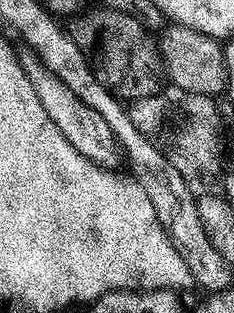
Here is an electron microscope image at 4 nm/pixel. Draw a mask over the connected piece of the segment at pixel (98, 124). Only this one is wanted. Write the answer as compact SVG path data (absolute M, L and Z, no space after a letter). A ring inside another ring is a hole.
M33 63L32 66L28 65L25 71L31 81L31 87L35 89L35 96L38 97L42 109L45 109L46 115L50 117L66 141L73 145L75 151L84 159L90 160L96 167L104 170L117 170L116 167L120 163L123 164L124 155L105 119L95 109L90 109L86 103L82 103L66 85L57 80L39 63Z

